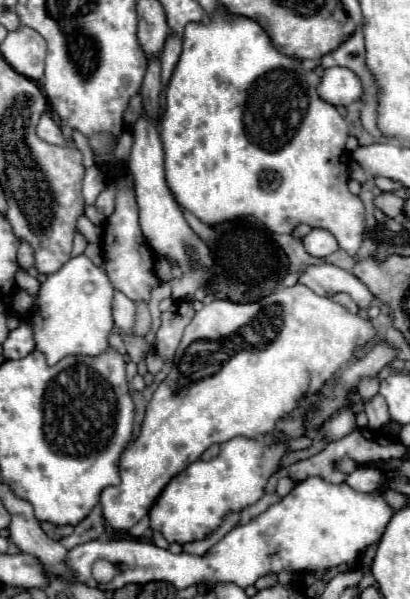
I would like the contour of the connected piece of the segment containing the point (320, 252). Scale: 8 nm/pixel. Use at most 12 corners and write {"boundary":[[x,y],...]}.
{"boundary":[[313,228],[303,246],[315,258],[339,250],[333,234]]}

